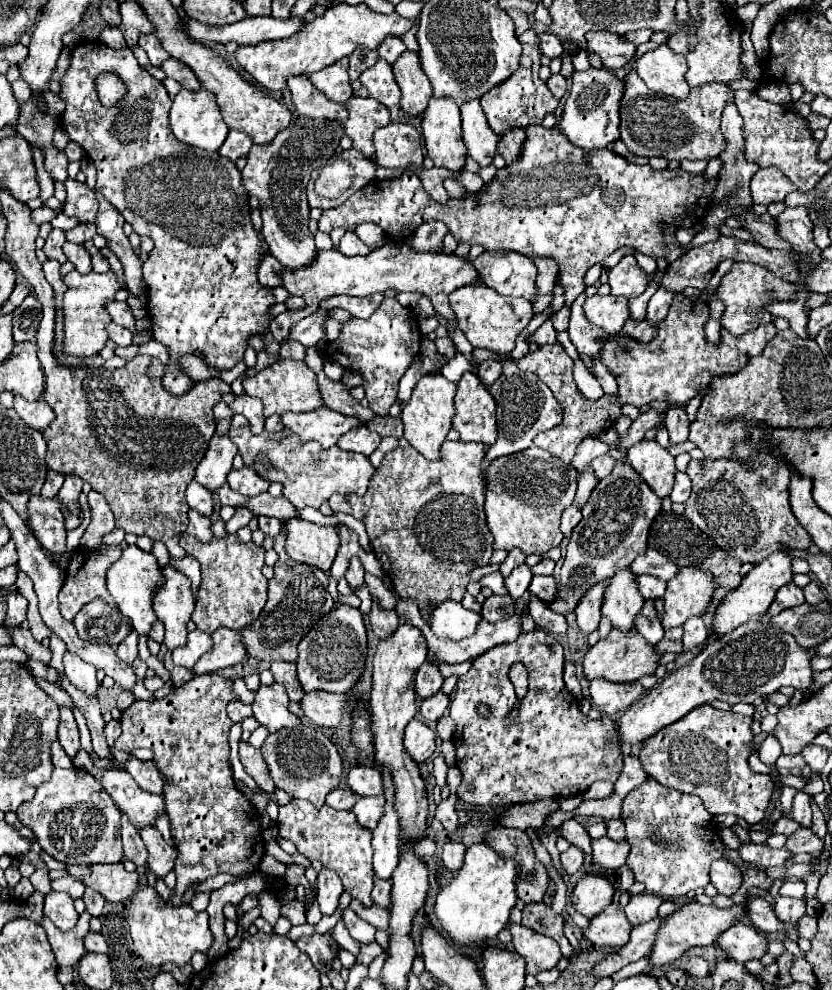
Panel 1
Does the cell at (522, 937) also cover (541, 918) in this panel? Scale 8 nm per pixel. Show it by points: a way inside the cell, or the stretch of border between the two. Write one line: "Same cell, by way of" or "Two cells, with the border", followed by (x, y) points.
Two cells, with the border (521, 924), (525, 928), (530, 928), (533, 932), (537, 932), (537, 934), (544, 934), (556, 940), (560, 946), (562, 956)

